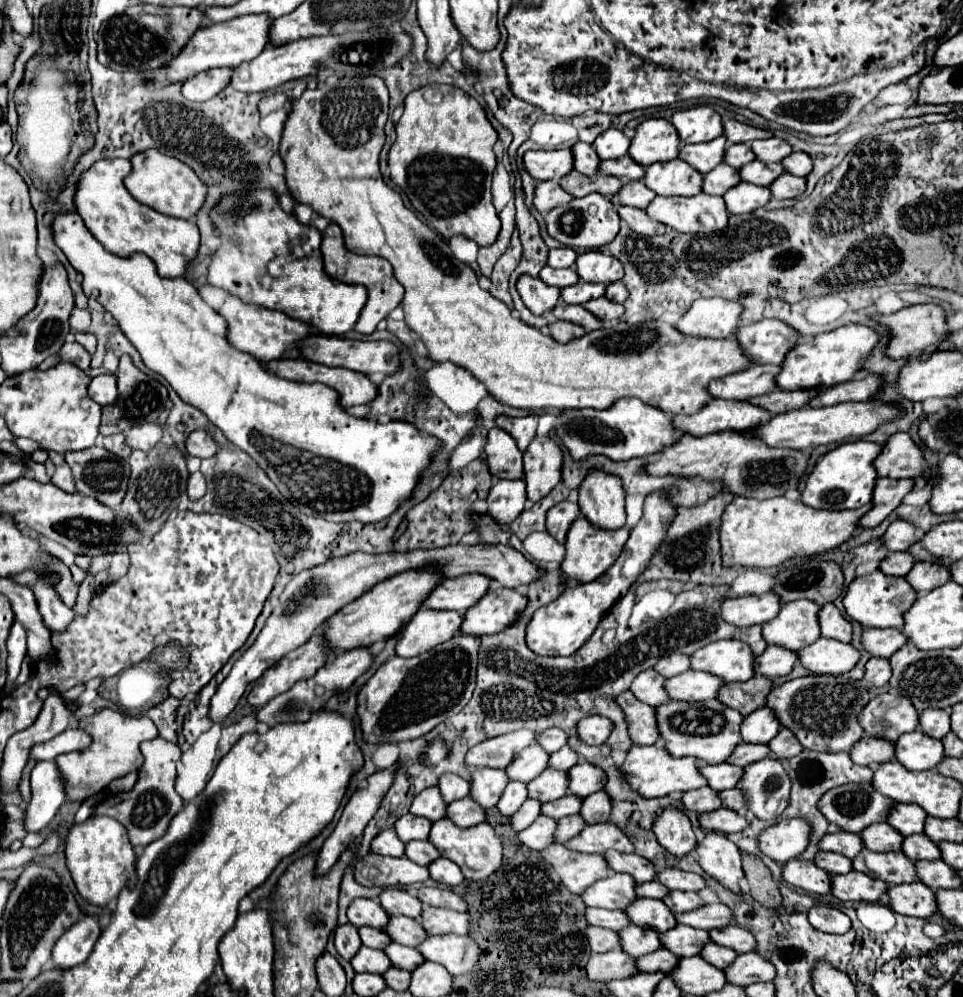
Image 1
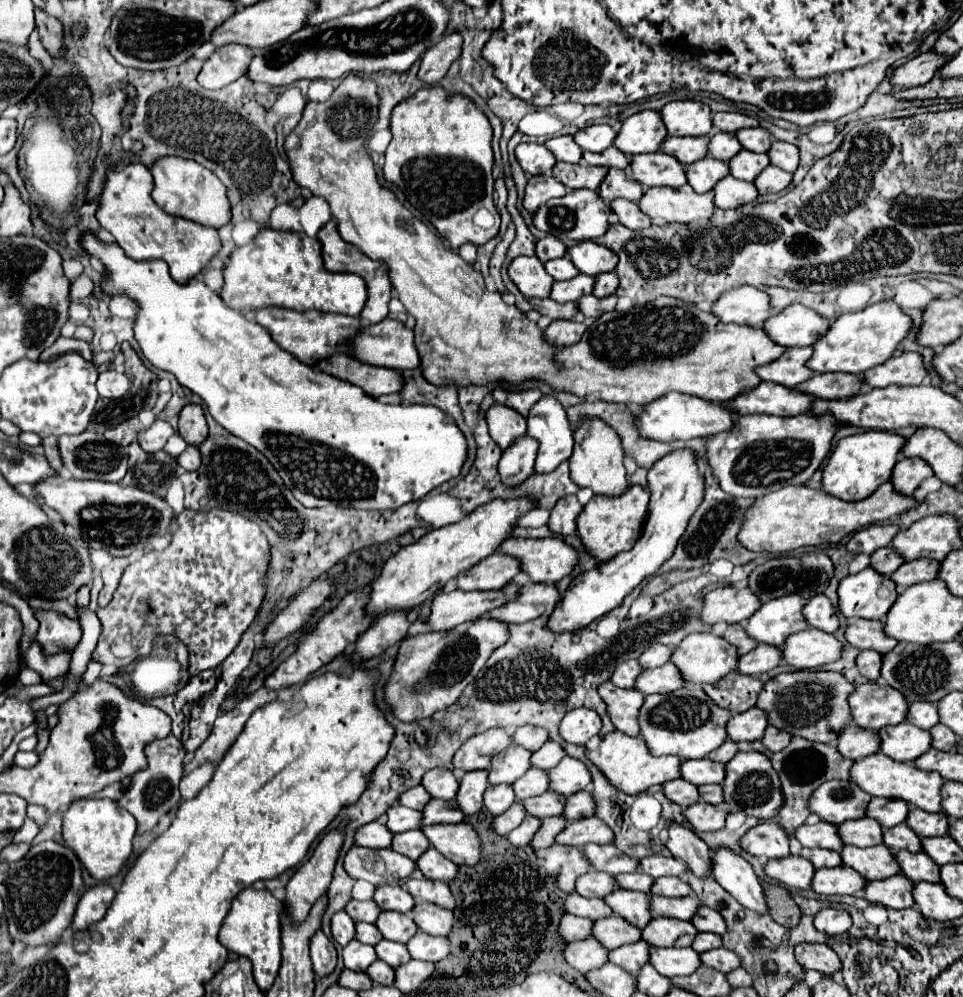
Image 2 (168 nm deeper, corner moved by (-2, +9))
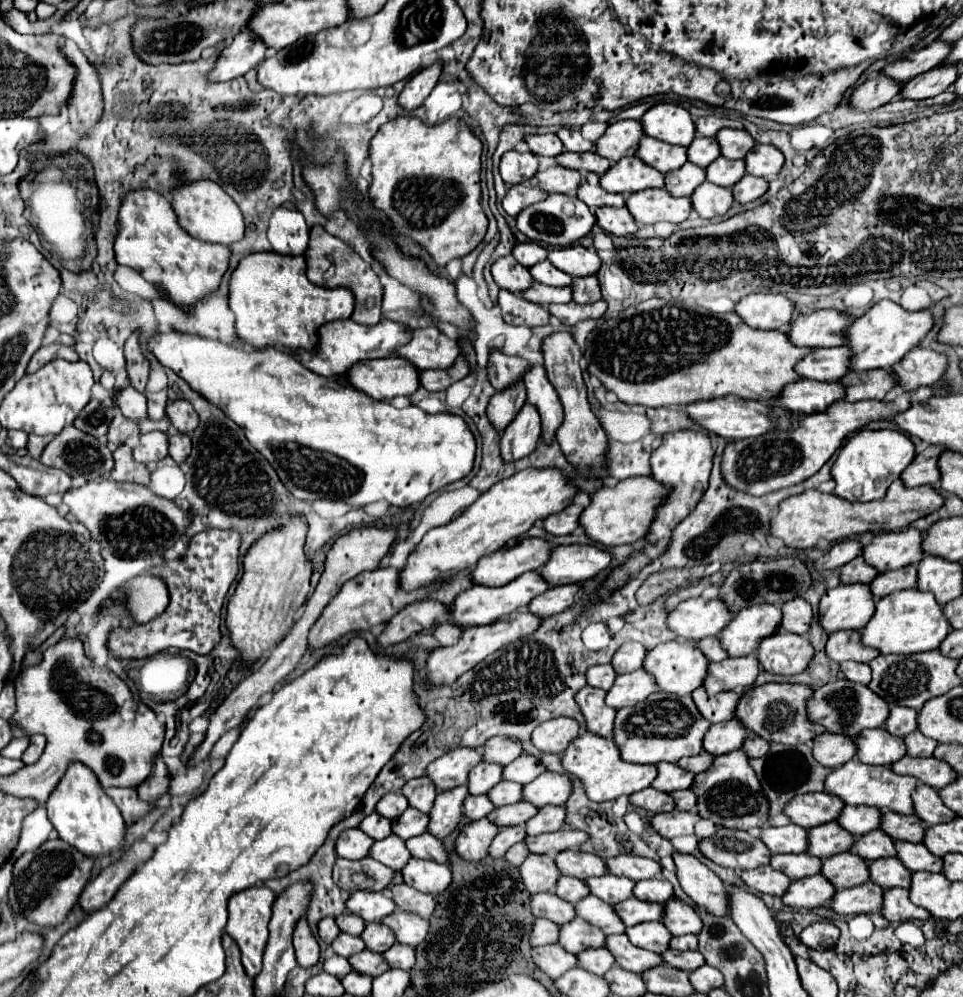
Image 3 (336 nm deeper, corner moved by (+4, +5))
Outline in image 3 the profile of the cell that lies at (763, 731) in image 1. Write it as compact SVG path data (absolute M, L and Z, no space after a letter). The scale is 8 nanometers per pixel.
M732 718L730 722L718 726L712 724L702 740L702 748L712 756L720 756L740 750L744 740L746 740L746 728L738 722L738 718Z

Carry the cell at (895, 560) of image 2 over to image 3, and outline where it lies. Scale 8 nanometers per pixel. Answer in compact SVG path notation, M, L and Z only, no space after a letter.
M856 556L854 560L850 560L848 564L840 568L840 582L842 584L858 584L858 582L870 584L876 574L878 574L876 570L870 570L870 566L866 566L860 556Z

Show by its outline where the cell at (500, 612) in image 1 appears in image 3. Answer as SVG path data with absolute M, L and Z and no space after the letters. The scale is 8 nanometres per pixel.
M580 584L550 588L550 590L546 590L546 594L540 594L538 598L534 598L534 602L530 602L528 610L534 610L534 614L538 614L540 618L564 612L566 608L570 608L576 602L576 594L580 588L582 588Z

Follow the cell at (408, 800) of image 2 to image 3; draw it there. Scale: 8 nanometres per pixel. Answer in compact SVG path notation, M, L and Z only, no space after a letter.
M394 792L384 794L380 798L380 802L376 804L376 812L384 818L390 818L390 820L398 818L398 814L402 814L402 810L406 810L406 808L408 808L406 798L402 798L402 794L394 794Z

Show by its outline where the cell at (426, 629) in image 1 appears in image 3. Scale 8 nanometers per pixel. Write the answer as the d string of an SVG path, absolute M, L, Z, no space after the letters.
M526 572L518 578L514 578L514 582L506 584L506 586L478 586L474 584L470 590L458 594L458 598L452 604L452 614L450 614L450 622L460 624L460 626L478 626L478 624L492 624L498 618L514 612L516 608L526 608L538 594L546 592L550 588L550 584L538 574L538 572Z

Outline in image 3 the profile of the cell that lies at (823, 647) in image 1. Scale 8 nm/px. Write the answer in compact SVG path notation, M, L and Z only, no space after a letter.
M776 630L772 636L760 642L756 654L762 670L770 674L792 676L806 670L814 648L806 636Z

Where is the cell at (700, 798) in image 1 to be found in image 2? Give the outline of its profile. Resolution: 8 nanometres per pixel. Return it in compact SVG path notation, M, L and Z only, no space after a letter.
M682 778L672 780L672 782L666 782L666 784L664 784L664 794L666 794L672 802L680 804L682 808L688 808L688 806L700 802L698 786L694 786L692 782L686 782L686 780L682 780Z

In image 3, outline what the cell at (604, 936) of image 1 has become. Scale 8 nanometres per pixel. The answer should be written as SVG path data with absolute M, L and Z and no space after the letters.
M536 918L530 932L530 946L544 946L558 942L558 924L546 922L544 918Z

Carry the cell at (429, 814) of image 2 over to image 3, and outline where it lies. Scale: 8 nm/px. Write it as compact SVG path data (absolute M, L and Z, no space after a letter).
M406 808L394 822L392 822L392 834L398 834L402 840L408 840L412 836L426 832L426 814L418 814L418 810Z

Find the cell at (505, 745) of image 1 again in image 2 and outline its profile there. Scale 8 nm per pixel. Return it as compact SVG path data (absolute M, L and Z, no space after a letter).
M492 728L468 738L454 754L454 768L462 770L488 770L492 756L512 746L512 736L504 728Z

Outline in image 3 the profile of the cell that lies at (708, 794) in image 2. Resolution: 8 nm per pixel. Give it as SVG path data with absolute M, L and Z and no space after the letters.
M688 788L688 790L678 790L678 792L672 792L670 794L672 798L674 798L674 802L676 802L676 808L678 810L686 810L686 812L690 812L690 810L694 810L694 792Z

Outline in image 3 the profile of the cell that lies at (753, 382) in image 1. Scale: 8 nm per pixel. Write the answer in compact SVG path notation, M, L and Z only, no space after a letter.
M850 346L840 348L816 348L812 354L808 354L802 362L798 362L796 372L802 378L812 380L840 380L850 372L850 358L854 358L854 352Z

